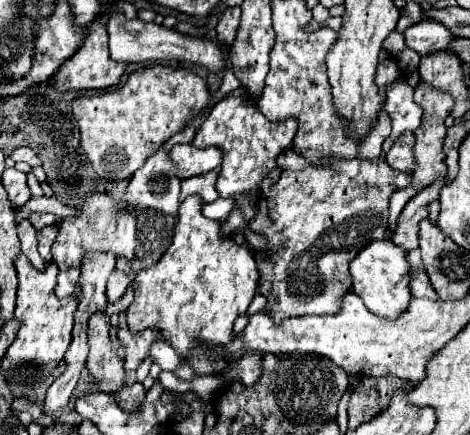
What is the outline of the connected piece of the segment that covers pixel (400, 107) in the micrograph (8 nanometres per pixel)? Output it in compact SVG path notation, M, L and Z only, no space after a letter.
M395 81L391 89L385 91L385 113L391 119L391 135L383 141L383 151L389 151L395 139L403 131L415 131L421 123L421 107L413 103L413 87L407 85L407 81Z

